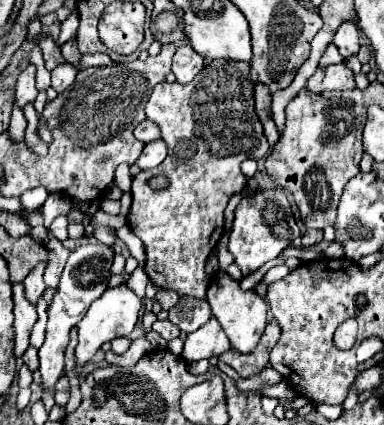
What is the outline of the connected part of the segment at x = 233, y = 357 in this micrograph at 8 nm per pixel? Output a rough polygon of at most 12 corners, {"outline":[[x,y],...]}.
{"outline":[[276,321],[266,325],[258,347],[242,355],[226,351],[218,359],[242,379],[260,373],[280,339]]}

